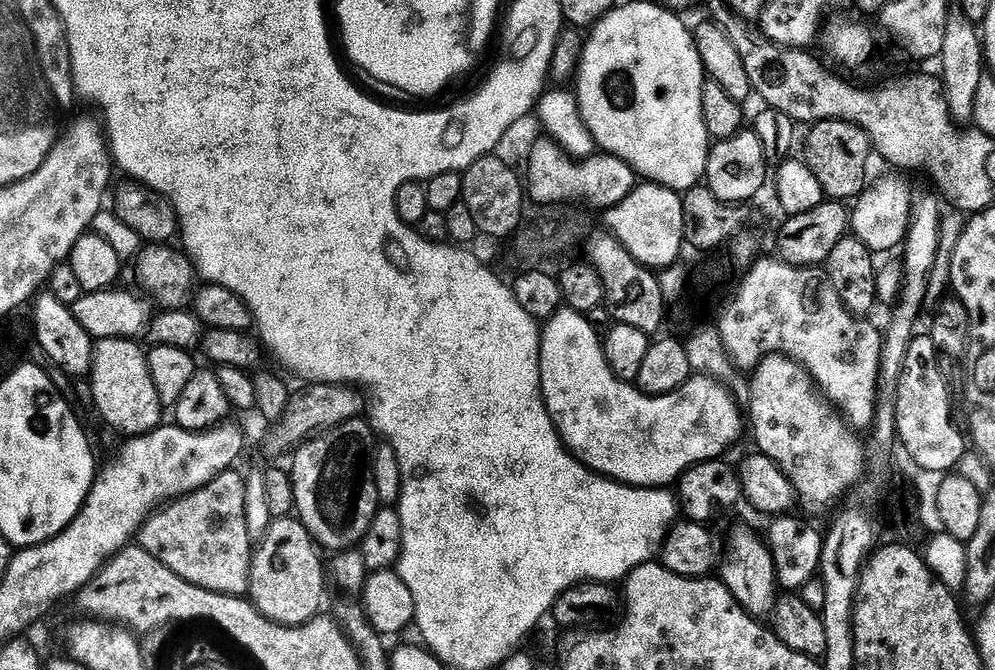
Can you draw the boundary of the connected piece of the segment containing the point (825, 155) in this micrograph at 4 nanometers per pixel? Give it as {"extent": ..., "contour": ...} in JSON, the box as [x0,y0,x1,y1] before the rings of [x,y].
{"extent":[806,118,874,202],"contour":[[[844,118],[844,120],[826,120],[817,126],[809,138],[807,135],[806,144],[807,140],[808,156],[806,156],[806,163],[824,188],[825,197],[836,202],[852,202],[866,191],[870,184],[868,167],[872,164],[872,156],[874,160],[874,145],[872,137],[863,128],[853,124],[851,119],[848,118]]]}

